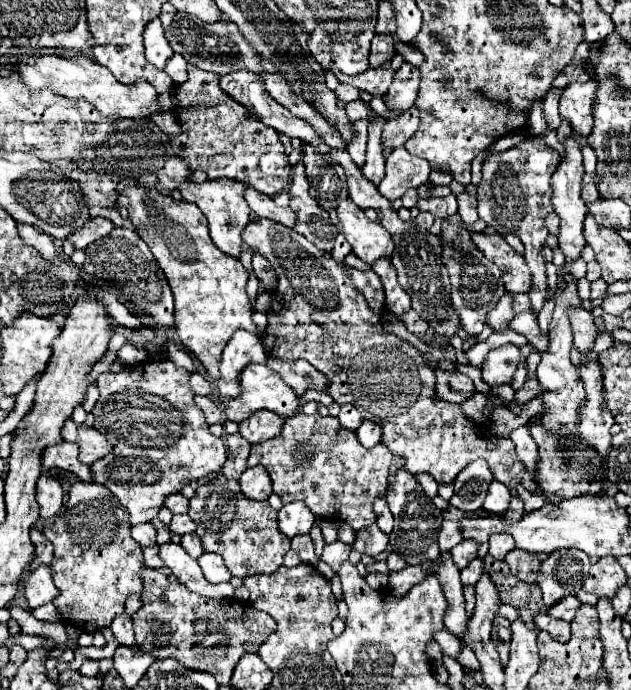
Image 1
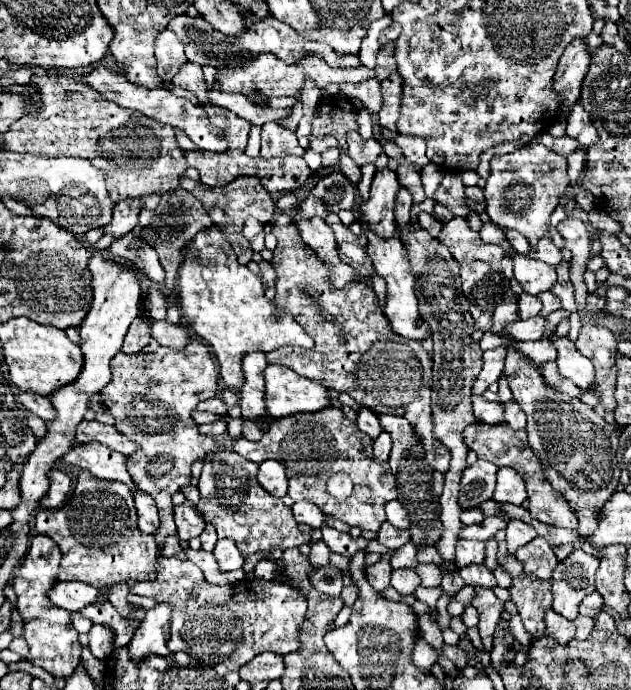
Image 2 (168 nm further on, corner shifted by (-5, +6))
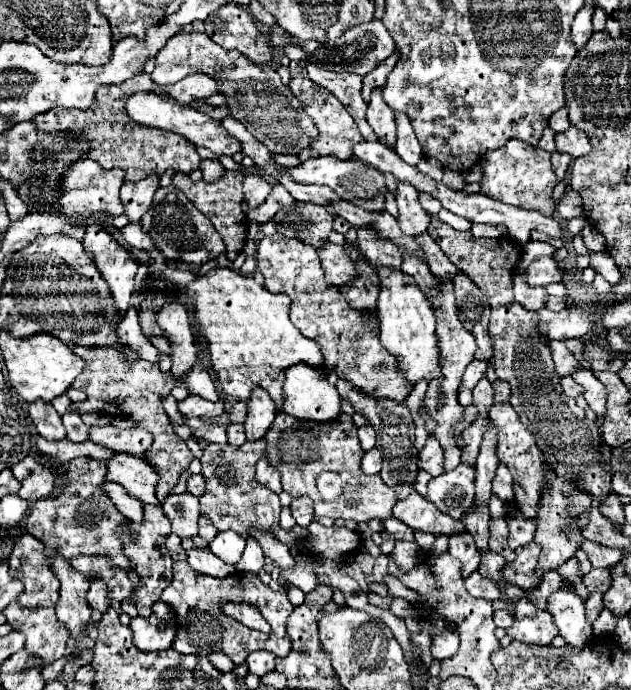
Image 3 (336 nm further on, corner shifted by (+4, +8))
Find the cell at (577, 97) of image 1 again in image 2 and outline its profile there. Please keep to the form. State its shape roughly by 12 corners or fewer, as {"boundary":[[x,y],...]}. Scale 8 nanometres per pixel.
{"boundary":[[581,102],[573,106],[567,118],[565,134],[581,146],[597,140],[589,114]]}

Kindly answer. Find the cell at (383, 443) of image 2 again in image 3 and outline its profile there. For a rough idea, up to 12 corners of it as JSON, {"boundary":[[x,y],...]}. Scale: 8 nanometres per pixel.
{"boundary":[[372,448],[362,458],[364,474],[378,474],[382,454]]}

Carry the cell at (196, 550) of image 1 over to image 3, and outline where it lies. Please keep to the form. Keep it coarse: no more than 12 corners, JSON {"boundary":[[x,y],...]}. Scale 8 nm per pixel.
{"boundary":[[200,516],[198,536],[210,542],[218,530],[210,518]]}

